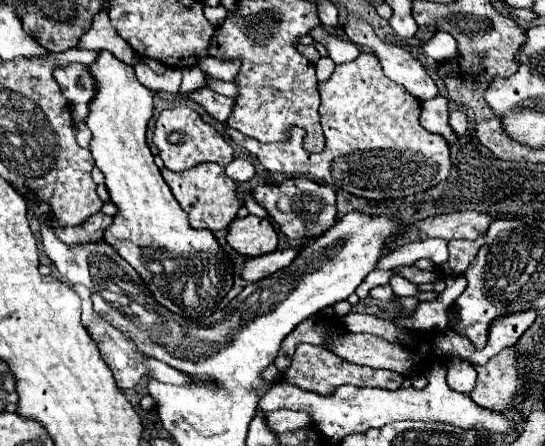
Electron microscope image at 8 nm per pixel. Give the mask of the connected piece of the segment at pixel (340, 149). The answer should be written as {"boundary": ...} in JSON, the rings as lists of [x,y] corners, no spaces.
{"boundary":[[[361,52],[357,60],[335,66],[329,82],[319,84],[319,94],[319,116],[327,138],[321,154],[303,150],[303,130],[299,128],[291,132],[289,142],[281,144],[261,144],[233,128],[227,128],[225,134],[255,154],[271,172],[305,176],[367,200],[411,196],[433,188],[449,176],[451,160],[447,142],[419,124],[421,102],[383,74],[375,54]]]}

